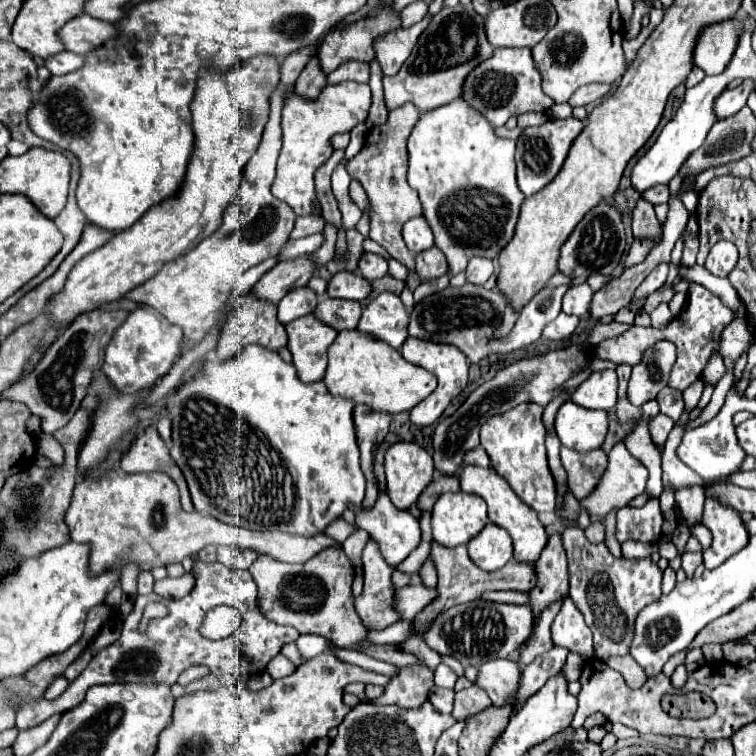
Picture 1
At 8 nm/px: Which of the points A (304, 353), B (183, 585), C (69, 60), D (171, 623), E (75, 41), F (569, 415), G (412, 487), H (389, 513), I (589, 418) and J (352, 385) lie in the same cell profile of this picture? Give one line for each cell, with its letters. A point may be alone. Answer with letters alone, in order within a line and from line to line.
A
B
C
D
E
F I
G
H
J

